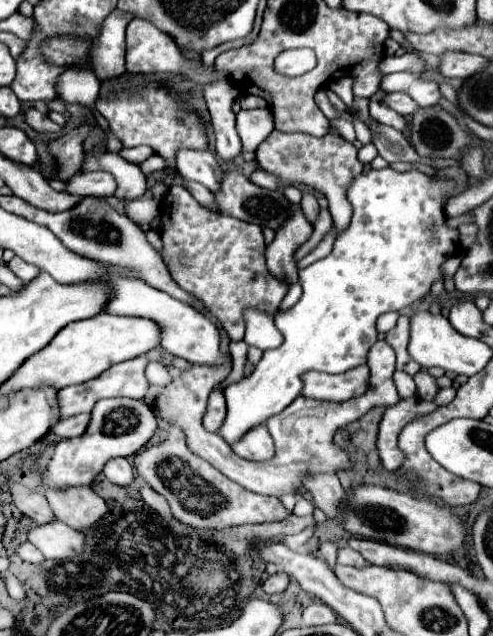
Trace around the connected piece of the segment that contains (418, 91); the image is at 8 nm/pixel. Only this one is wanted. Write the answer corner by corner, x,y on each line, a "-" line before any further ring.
392,73
381,79
381,89
386,93
405,92
421,107
433,107
439,103
441,93
437,81
423,79
419,73

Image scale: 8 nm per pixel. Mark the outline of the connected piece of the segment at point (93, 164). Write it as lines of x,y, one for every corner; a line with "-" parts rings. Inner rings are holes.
97,153
85,155
83,171
107,171
117,179
115,195
119,199
133,199
141,197
146,191
146,178
139,165
125,161
119,153

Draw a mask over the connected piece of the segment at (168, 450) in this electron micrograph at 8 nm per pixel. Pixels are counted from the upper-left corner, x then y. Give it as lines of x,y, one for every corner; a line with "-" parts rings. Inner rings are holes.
171,427
169,439
165,443
159,443
135,455
135,469
157,493
161,493
169,501
175,519
197,529
225,529
247,523
271,523
283,521
291,515
277,499
243,489
241,485
219,473
215,467
211,467
207,461
195,457
187,449
183,435
175,427

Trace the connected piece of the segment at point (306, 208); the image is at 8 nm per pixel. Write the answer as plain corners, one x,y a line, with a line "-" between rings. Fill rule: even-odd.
303,191
301,209
303,209
303,213
305,213
305,217
307,217
309,221
315,221
315,213
319,211
319,203
317,203
315,195
311,195
309,191

